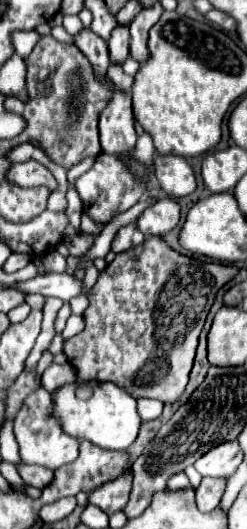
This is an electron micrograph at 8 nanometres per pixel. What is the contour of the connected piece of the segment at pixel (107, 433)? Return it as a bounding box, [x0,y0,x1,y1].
[54,380,142,450]

